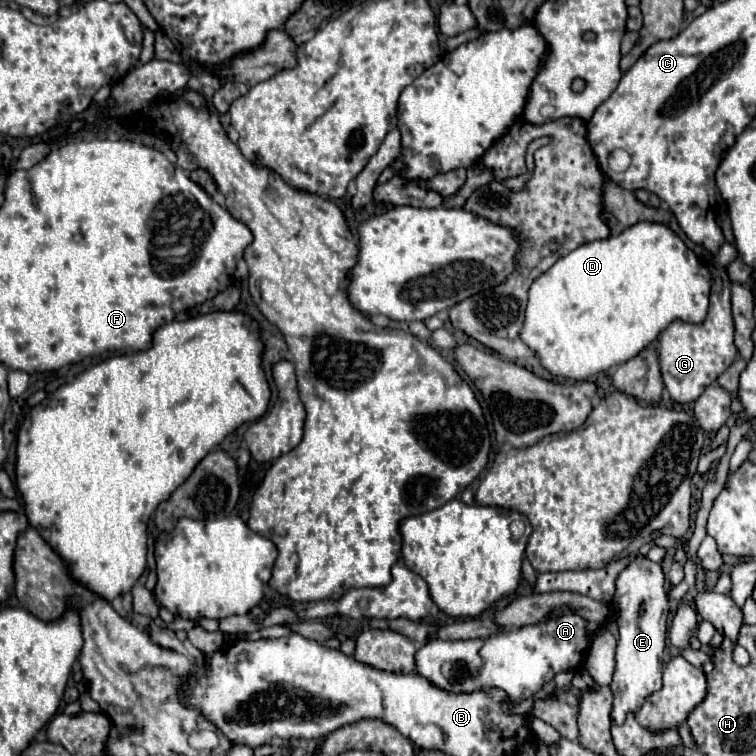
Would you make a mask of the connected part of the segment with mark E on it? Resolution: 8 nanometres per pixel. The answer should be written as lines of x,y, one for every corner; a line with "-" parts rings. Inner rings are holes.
635,558
617,578
617,592
613,596
613,606
619,612
619,642
617,642
617,668
613,674
613,722
625,722
627,712
641,708
641,700
661,688
663,670
663,648
665,648
665,620
669,614
665,576
657,562
647,558

